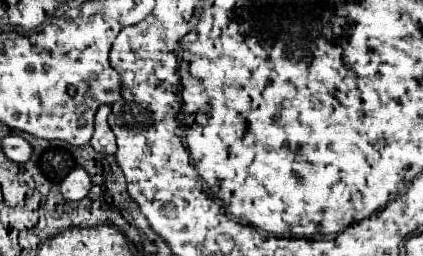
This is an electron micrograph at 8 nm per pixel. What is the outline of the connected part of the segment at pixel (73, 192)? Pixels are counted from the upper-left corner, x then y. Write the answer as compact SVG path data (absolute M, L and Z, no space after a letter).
M76 167L74 171L70 171L64 181L60 183L60 191L64 195L64 199L68 201L80 201L88 195L92 183L90 183L90 177L88 173L82 169L82 167Z

